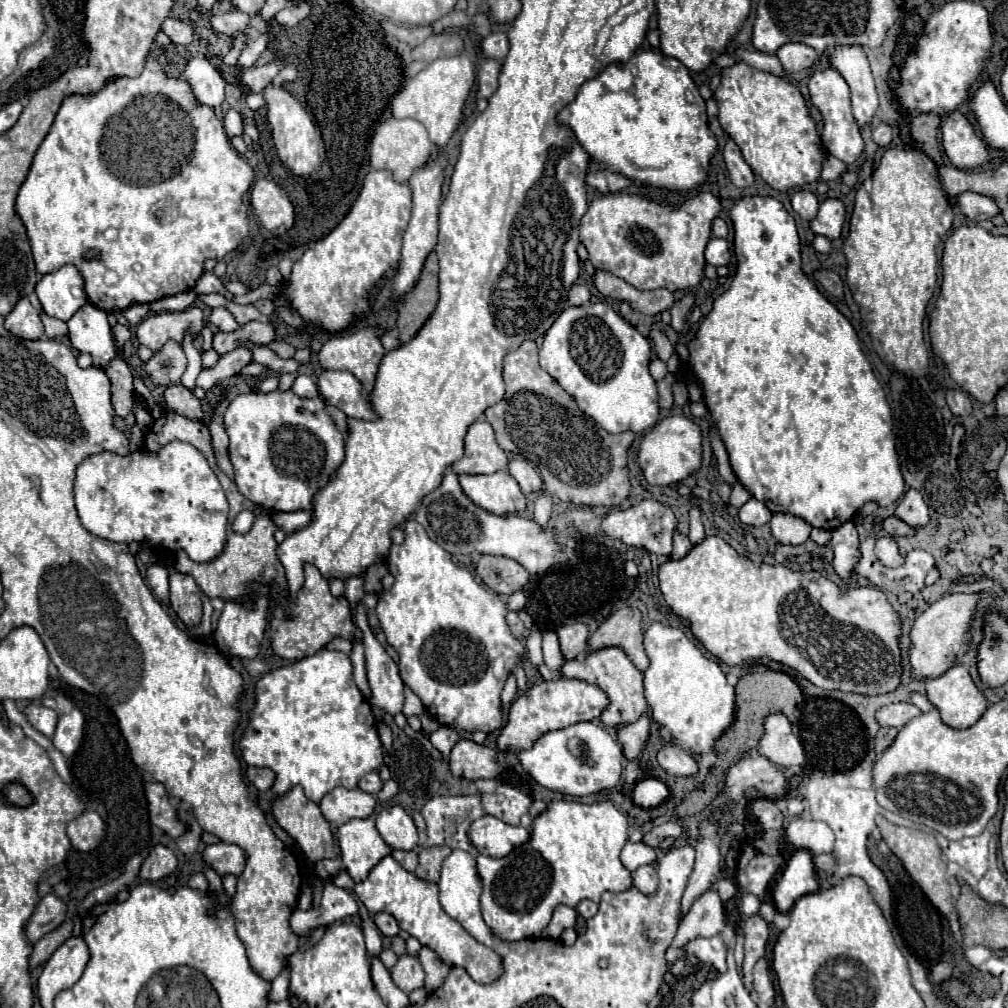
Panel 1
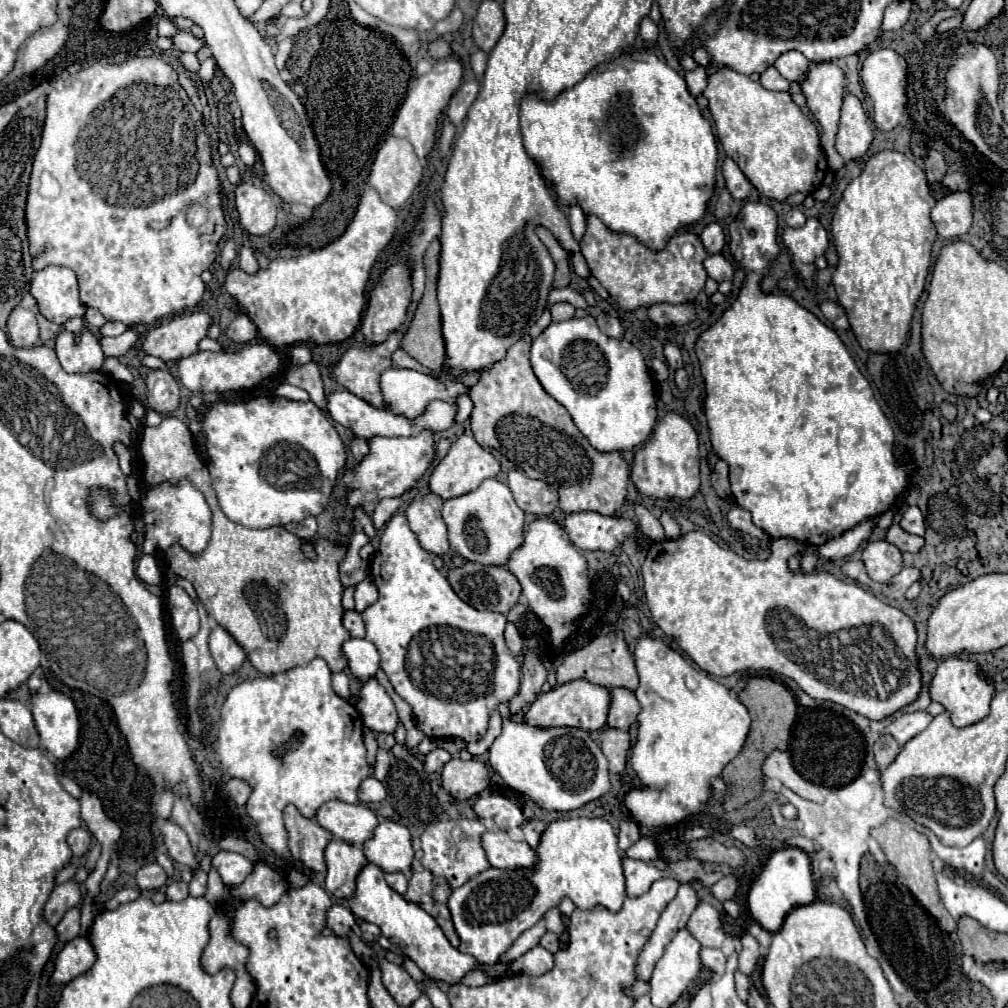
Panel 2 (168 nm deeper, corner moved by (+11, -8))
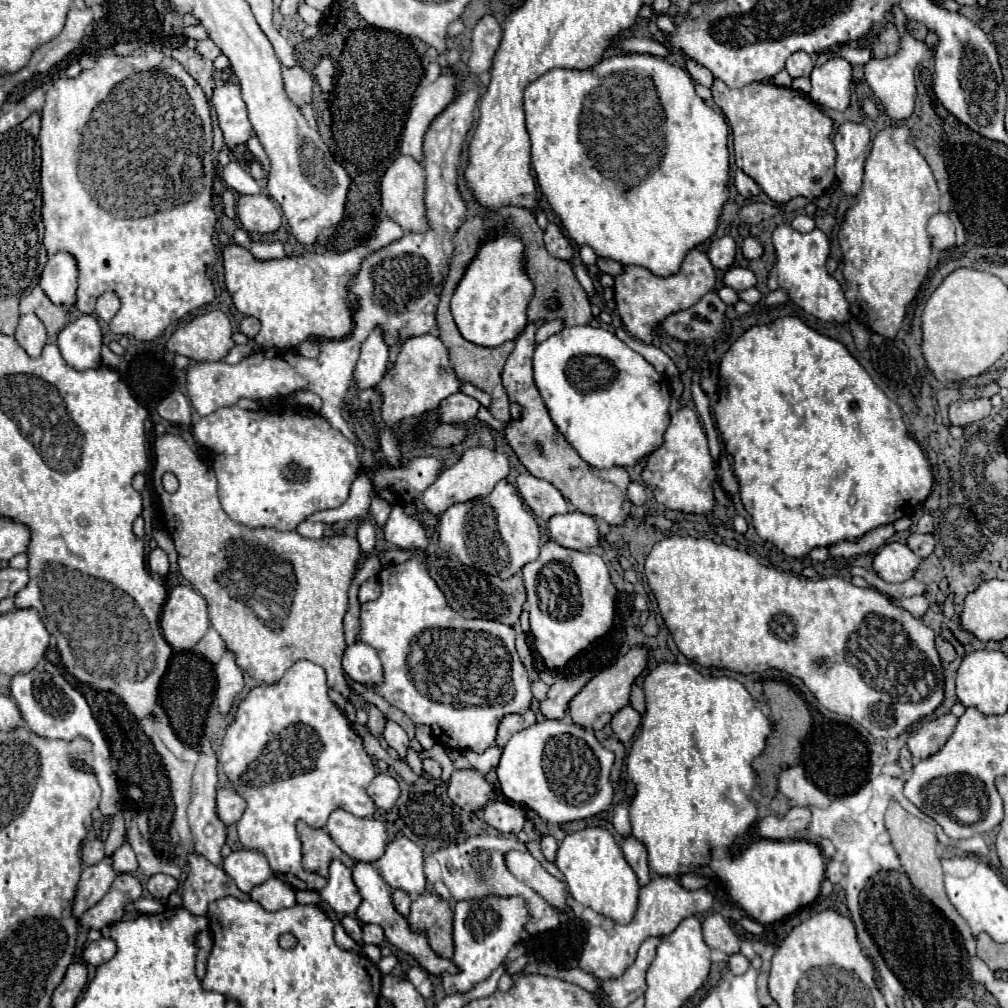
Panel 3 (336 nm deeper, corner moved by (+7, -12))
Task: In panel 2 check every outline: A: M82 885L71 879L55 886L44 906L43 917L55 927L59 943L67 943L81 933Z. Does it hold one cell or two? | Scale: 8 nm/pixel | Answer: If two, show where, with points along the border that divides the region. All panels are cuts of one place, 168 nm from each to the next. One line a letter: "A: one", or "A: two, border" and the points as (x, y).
A: two, border (79, 906), (72, 907), (55, 927)

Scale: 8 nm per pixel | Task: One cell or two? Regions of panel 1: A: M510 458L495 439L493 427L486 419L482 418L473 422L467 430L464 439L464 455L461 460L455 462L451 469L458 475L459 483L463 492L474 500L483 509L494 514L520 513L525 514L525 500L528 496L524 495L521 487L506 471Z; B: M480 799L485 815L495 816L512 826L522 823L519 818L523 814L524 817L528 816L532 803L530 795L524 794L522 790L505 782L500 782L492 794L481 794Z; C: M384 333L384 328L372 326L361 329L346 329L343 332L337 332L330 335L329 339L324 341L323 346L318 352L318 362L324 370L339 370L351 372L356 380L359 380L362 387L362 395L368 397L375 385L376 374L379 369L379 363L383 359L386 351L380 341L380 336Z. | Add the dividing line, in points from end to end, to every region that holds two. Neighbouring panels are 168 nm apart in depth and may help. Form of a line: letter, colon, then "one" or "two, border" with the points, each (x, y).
A: two, border (505, 471), (498, 470), (491, 473), (459, 472), (457, 474)
B: one
C: one

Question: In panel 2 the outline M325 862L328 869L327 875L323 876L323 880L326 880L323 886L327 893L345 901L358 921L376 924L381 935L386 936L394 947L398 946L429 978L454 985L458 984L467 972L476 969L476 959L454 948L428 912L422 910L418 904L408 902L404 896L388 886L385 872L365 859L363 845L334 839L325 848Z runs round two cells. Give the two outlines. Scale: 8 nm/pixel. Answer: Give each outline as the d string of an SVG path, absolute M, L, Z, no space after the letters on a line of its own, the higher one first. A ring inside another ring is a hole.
M334 839L325 848L325 862L328 869L323 886L327 893L342 901L349 899L355 894L358 873L368 863L363 845Z
M367 863L361 868L356 878L355 894L345 900L345 903L358 921L376 924L381 935L386 936L394 947L398 946L429 978L454 985L458 984L467 972L476 969L476 959L454 948L428 912L392 890L385 880L385 872L376 867L376 864Z

